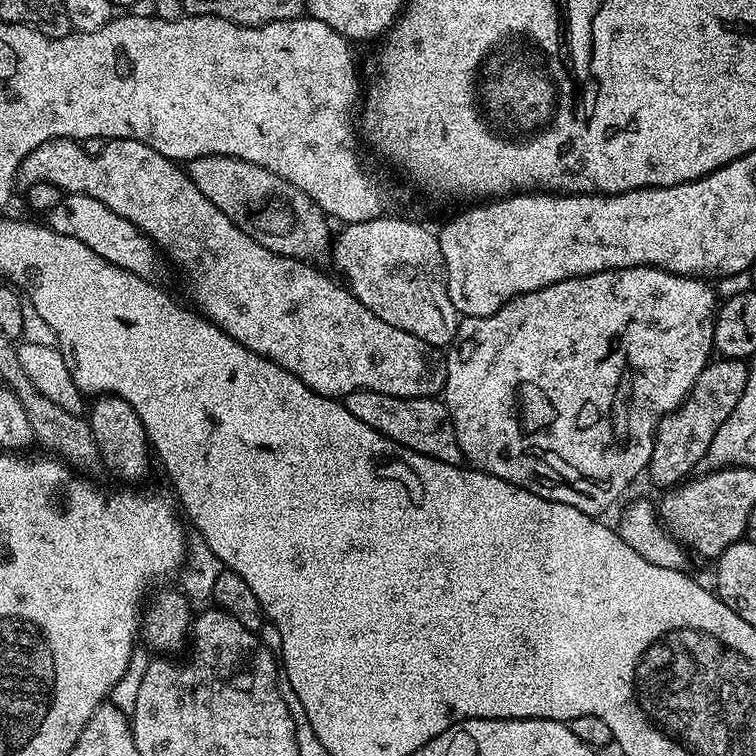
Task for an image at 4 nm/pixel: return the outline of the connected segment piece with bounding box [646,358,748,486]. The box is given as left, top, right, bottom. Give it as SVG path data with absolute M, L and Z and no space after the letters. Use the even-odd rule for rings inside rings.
M716 358L704 367L688 397L673 412L663 416L656 427L652 456L646 469L654 483L675 486L693 475L692 467L699 465L706 450L710 450L710 442L714 442L718 426L722 426L722 422L730 418L734 406L738 406L738 398L742 398L742 390L746 390L747 377L748 364L743 360Z

